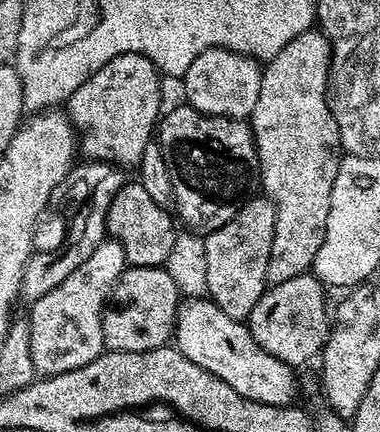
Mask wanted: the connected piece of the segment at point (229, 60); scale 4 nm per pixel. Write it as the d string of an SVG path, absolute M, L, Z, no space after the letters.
M227 49L204 51L192 59L192 67L188 67L186 74L180 78L180 85L186 88L185 104L204 115L248 119L260 95L262 70L263 66L259 62L243 53Z

